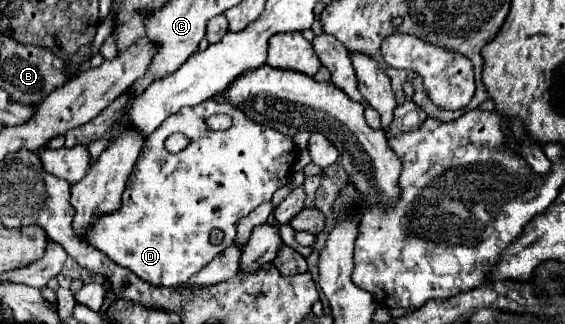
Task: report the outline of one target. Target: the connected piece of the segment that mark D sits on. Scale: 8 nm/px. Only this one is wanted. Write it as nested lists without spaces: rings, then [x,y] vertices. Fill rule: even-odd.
[[[206,100],[198,106],[182,108],[180,112],[164,120],[164,124],[160,124],[160,128],[156,128],[156,132],[146,138],[142,156],[138,158],[130,180],[126,182],[122,206],[112,214],[98,216],[94,224],[86,230],[86,238],[110,260],[132,270],[148,284],[182,286],[196,272],[208,266],[220,252],[224,252],[228,244],[234,242],[236,222],[250,214],[250,210],[254,210],[258,204],[268,202],[272,194],[288,182],[294,162],[296,148],[292,144],[292,138],[248,120],[240,110],[232,108],[230,104],[216,104],[212,100]],[[214,114],[228,114],[232,118],[232,126],[222,132],[210,130],[206,126],[206,118]],[[174,132],[182,132],[190,138],[190,144],[178,154],[172,154],[164,148],[164,140]],[[212,228],[220,228],[224,232],[224,240],[218,246],[208,244],[208,234]]]

